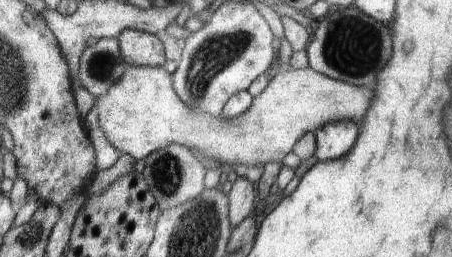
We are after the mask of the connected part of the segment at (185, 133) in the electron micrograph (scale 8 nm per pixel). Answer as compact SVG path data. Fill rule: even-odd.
M129 66L117 83L111 84L108 92L95 98L97 105L97 123L105 133L108 142L121 154L128 154L141 162L164 145L184 145L188 150L202 153L206 157L223 164L228 170L231 165L265 165L270 161L281 161L294 146L294 143L307 132L314 132L318 127L333 120L351 120L358 125L368 107L368 99L372 99L372 89L366 86L347 85L334 80L312 69L286 69L278 71L273 77L268 77L268 85L262 93L252 98L251 105L238 116L220 119L218 116L204 115L188 108L172 88L172 77L162 66Z

